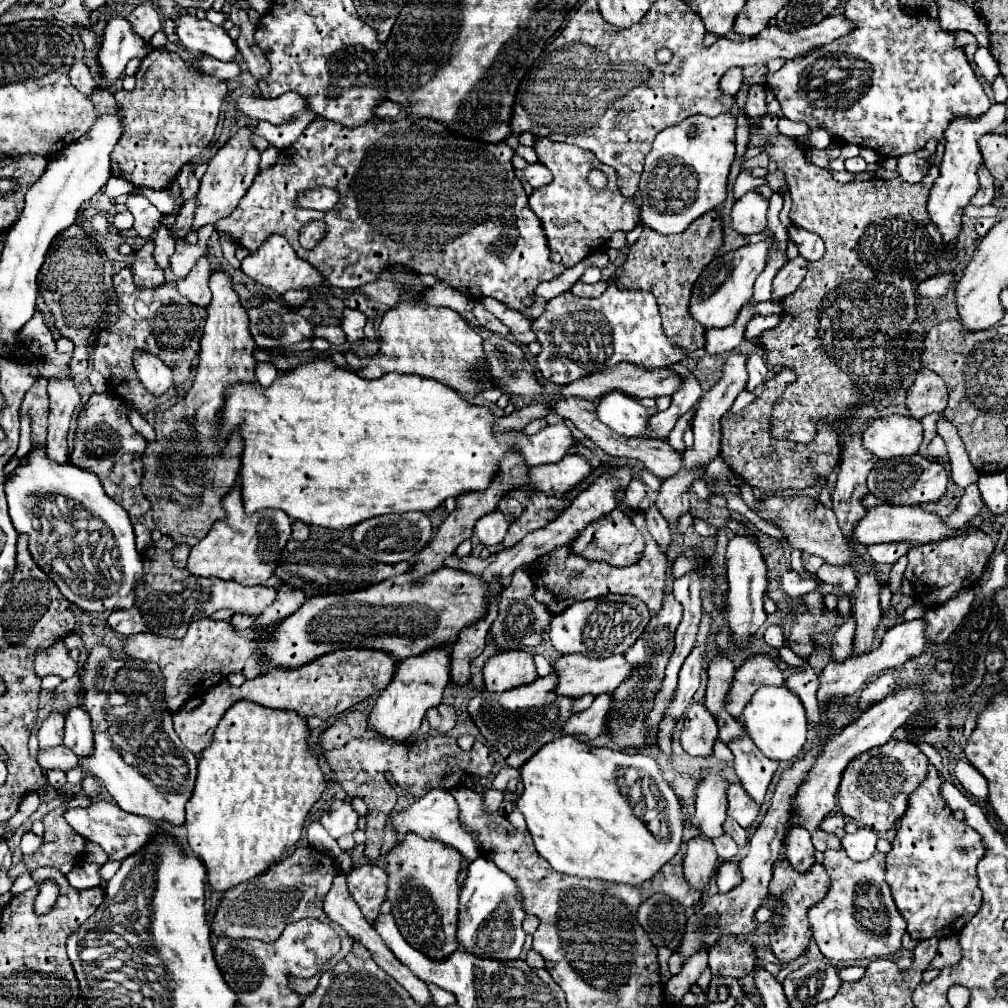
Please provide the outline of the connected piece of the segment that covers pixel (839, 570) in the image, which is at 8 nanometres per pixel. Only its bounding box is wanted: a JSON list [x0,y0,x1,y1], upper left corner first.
[817,564,857,596]

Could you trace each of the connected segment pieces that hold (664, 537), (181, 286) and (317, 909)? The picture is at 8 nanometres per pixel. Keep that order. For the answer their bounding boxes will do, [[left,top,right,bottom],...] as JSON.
[[645,504,673,554],[177,252,211,308],[211,846,353,960]]

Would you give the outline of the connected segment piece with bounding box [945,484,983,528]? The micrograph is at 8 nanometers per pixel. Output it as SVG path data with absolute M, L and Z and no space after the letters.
M971 484L971 486L967 486L965 494L961 496L961 502L959 502L957 510L945 520L945 524L953 526L953 528L963 528L981 512L981 508L983 508L981 492L979 492L977 484Z

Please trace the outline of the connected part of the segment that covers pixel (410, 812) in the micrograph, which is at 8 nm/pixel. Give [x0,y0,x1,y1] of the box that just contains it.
[391,790,483,860]

